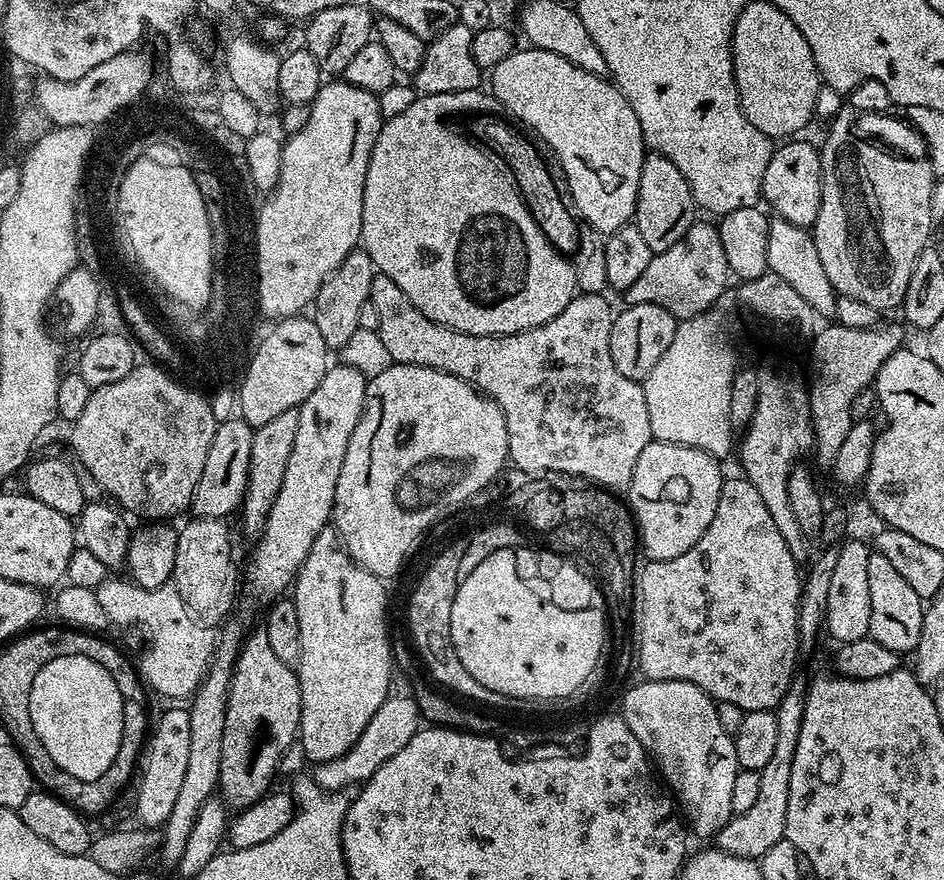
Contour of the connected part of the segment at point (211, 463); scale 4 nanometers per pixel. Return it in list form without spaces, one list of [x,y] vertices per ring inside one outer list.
[[[239,416],[233,420],[221,419],[216,425],[216,437],[210,442],[210,454],[206,454],[206,466],[202,466],[202,478],[194,490],[190,509],[193,517],[224,520],[235,513],[243,503],[248,486],[250,448],[254,429]]]

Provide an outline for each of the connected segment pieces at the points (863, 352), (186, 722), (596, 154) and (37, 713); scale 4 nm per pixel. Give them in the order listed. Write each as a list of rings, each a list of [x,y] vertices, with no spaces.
[[[835,322],[829,328],[821,327],[812,337],[812,377],[807,377],[808,401],[812,415],[814,457],[824,470],[831,469],[838,449],[853,424],[851,406],[854,396],[862,390],[873,387],[878,370],[894,353],[901,351],[905,329],[899,323],[881,323],[874,328],[854,330]]]
[[[168,708],[160,716],[160,721],[155,721],[154,727],[147,734],[147,741],[143,747],[143,753],[138,763],[138,780],[140,784],[135,785],[136,807],[134,816],[141,820],[139,822],[145,829],[159,829],[170,818],[170,810],[174,810],[174,802],[182,787],[186,775],[186,766],[190,759],[190,714],[188,708]]]
[[[524,46],[524,49],[513,50],[506,58],[502,58],[502,62],[498,62],[498,66],[491,69],[492,76],[492,92],[496,95],[495,103],[499,105],[503,111],[509,112],[514,118],[518,118],[527,128],[535,132],[537,137],[542,141],[544,147],[552,151],[555,163],[558,165],[559,171],[562,173],[563,179],[568,186],[568,194],[572,197],[573,205],[578,213],[579,219],[585,225],[594,230],[598,230],[602,234],[611,234],[618,231],[624,224],[629,223],[636,214],[636,199],[638,198],[638,182],[642,178],[642,162],[646,155],[646,145],[644,135],[642,134],[642,126],[638,122],[638,114],[634,114],[634,110],[630,106],[630,102],[626,102],[626,98],[620,93],[619,88],[612,83],[611,79],[604,76],[595,76],[586,70],[582,70],[578,66],[574,66],[574,62],[570,62],[566,58],[562,58],[558,54],[554,54],[550,50],[542,50],[531,46]]]
[[[62,657],[38,670],[28,709],[36,737],[66,774],[94,782],[110,769],[122,740],[124,698],[106,670],[87,657]]]

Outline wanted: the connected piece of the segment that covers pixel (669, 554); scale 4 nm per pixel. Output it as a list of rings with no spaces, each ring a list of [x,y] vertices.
[[[653,439],[646,450],[638,454],[632,481],[626,489],[626,503],[632,519],[636,521],[639,547],[648,560],[678,558],[678,554],[686,554],[686,550],[690,550],[690,546],[694,546],[694,542],[698,542],[698,538],[706,534],[710,522],[714,522],[714,510],[718,510],[718,494],[726,479],[725,473],[720,473],[720,464],[717,457],[697,448]]]

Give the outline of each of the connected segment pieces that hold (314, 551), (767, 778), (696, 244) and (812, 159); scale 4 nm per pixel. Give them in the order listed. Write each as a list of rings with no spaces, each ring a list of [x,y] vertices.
[[[335,527],[324,528],[314,538],[314,546],[310,546],[310,554],[306,554],[306,562],[302,562],[300,573],[294,581],[294,599],[298,610],[298,630],[302,630],[302,658],[298,665],[298,675],[300,678],[300,697],[302,706],[300,707],[300,730],[298,733],[298,748],[301,748],[306,755],[312,759],[313,765],[330,762],[331,759],[342,758],[344,754],[362,737],[362,732],[374,717],[375,711],[382,706],[387,696],[387,687],[390,676],[394,669],[392,663],[392,644],[388,641],[388,592],[385,581],[379,576],[370,574],[360,564],[354,563],[352,557],[344,551],[344,543],[340,541],[340,536],[336,533]]]
[[[793,679],[792,685],[782,694],[782,702],[774,709],[778,718],[778,739],[774,754],[760,771],[758,799],[746,814],[733,816],[721,832],[714,837],[715,847],[747,860],[759,861],[778,841],[784,839],[786,830],[786,806],[790,803],[790,766],[794,766],[794,750],[798,746],[798,734],[802,730],[802,714],[806,710],[809,681]]]
[[[697,222],[674,242],[674,246],[670,246],[670,250],[662,250],[650,258],[650,266],[646,266],[634,286],[623,289],[623,303],[662,306],[662,310],[670,310],[677,321],[688,320],[711,308],[729,287],[728,280],[730,273],[719,227],[715,223]]]
[[[804,138],[789,139],[773,151],[770,166],[766,166],[762,196],[766,202],[768,199],[767,207],[777,217],[793,223],[794,226],[811,229],[813,222],[818,218],[818,206],[822,194],[820,153],[817,145],[807,144],[800,139]]]

